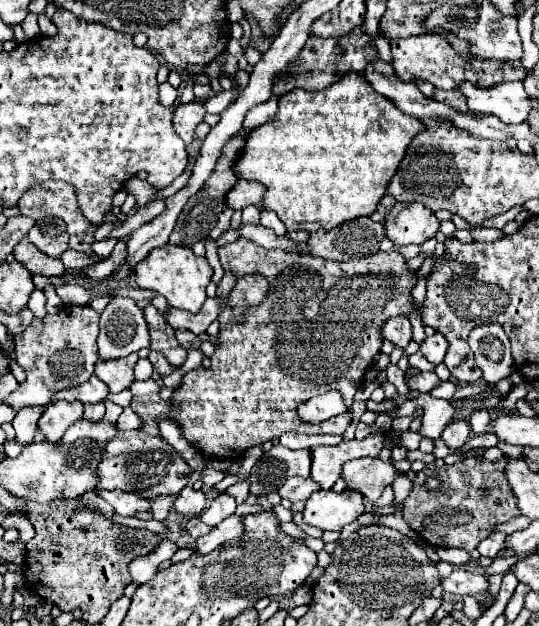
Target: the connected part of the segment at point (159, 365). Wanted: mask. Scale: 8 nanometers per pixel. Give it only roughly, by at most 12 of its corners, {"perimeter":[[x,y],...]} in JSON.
{"perimeter":[[151,351],[149,361],[153,363],[159,375],[169,375],[175,367],[159,355],[157,351]]}

